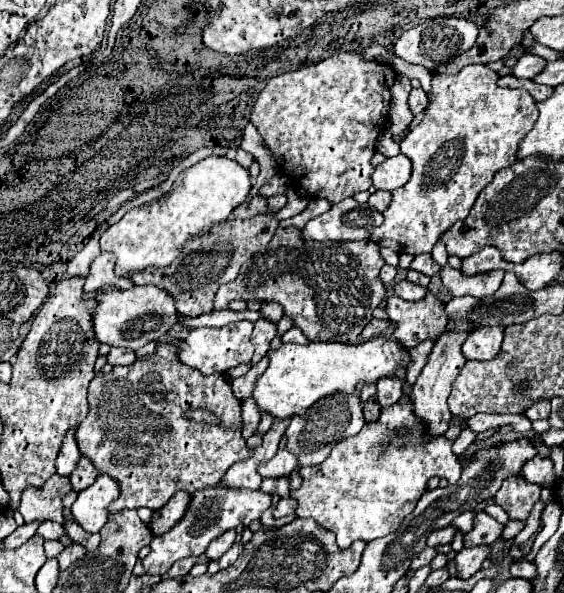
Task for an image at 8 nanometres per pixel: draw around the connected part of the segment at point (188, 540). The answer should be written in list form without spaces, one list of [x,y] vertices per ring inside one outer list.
[[[215,485],[205,491],[197,491],[191,499],[191,505],[185,517],[165,535],[155,537],[151,541],[151,553],[143,559],[143,567],[147,575],[163,575],[169,567],[183,557],[201,555],[207,545],[227,529],[235,529],[237,525],[249,527],[253,521],[261,519],[263,511],[273,507],[273,497],[261,491],[245,491],[245,489],[227,489],[223,485]]]

